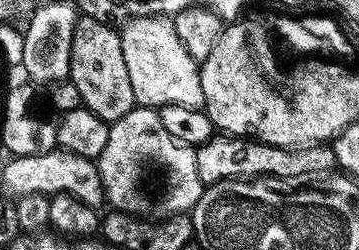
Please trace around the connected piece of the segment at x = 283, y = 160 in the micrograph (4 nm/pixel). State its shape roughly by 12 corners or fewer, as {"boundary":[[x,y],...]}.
{"boundary":[[216,134],[195,148],[204,186],[255,176],[315,176],[331,146],[274,148]]}

